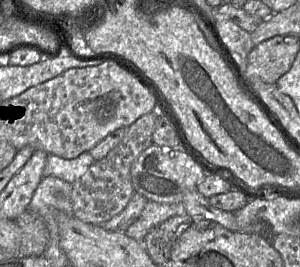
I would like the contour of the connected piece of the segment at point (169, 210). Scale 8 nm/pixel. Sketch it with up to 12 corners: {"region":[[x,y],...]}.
{"region":[[148,200],[139,218],[124,233],[143,241],[152,229],[177,215],[181,203]]}

